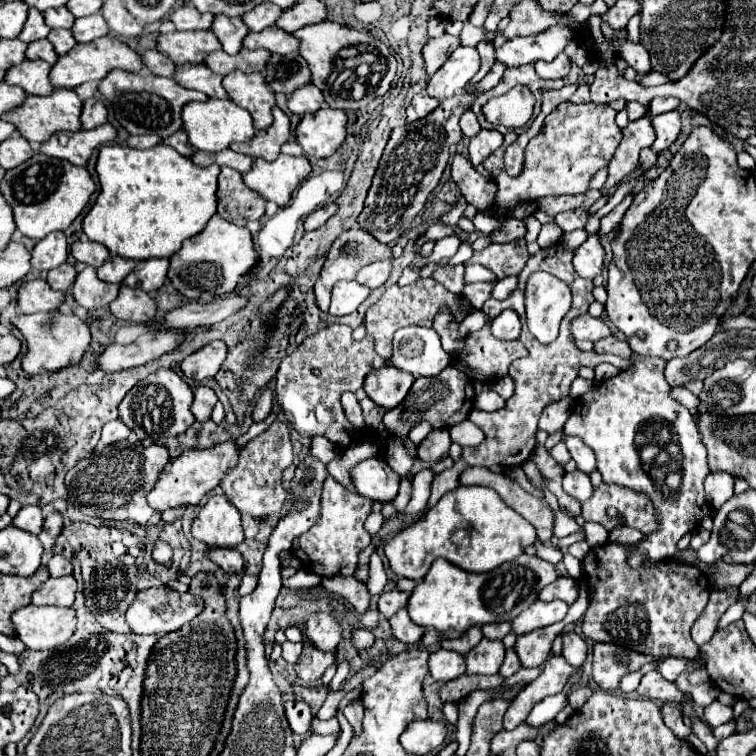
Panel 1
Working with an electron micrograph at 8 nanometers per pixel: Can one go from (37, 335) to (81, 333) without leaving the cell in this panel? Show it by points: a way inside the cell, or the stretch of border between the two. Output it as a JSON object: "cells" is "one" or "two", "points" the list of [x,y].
{"cells":"one","points":[[67,346]]}

